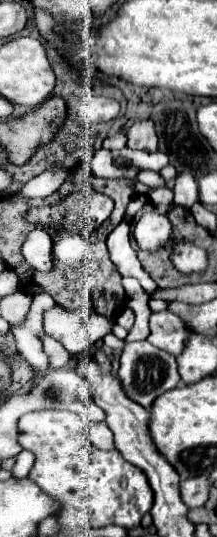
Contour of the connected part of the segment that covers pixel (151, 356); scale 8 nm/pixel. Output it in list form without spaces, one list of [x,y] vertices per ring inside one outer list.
[[[134,341],[134,343],[124,345],[124,351],[120,355],[118,377],[120,377],[128,397],[132,401],[144,405],[146,409],[150,409],[150,405],[154,403],[156,397],[160,397],[162,393],[174,389],[178,385],[178,381],[180,381],[174,355],[170,355],[170,353],[166,353],[162,349],[156,349],[148,341]]]

